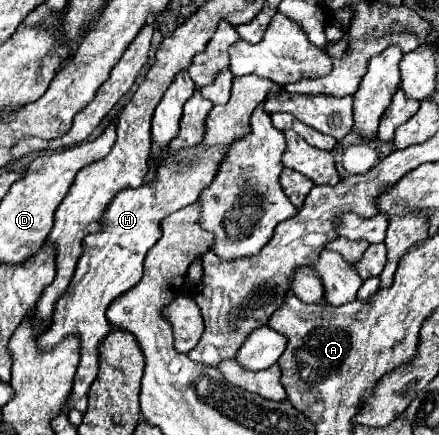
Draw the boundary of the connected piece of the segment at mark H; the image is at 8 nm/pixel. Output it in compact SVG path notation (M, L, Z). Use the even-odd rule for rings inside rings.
M242 76L234 78L232 86L232 98L224 106L214 106L210 110L210 116L206 120L206 136L202 144L190 150L180 150L176 156L170 156L170 152L164 152L164 158L160 162L160 168L156 172L156 182L144 184L140 188L126 188L108 206L104 212L104 228L96 234L90 234L84 240L84 254L80 256L80 262L74 270L72 282L68 284L68 290L62 294L62 298L54 306L52 314L52 328L44 332L38 340L40 348L46 350L48 346L56 346L60 340L64 340L68 334L78 334L82 338L82 360L74 378L74 390L68 398L68 408L76 404L82 396L88 394L96 374L98 374L98 348L104 342L106 334L112 330L106 320L106 310L110 302L128 292L132 286L136 286L142 278L142 262L146 258L146 252L160 240L162 220L188 206L194 204L200 196L200 190L204 186L210 186L212 178L216 176L216 170L220 168L220 162L224 158L224 150L240 138L246 136L250 130L250 116L256 106L272 94L272 90L282 90L284 86L276 86L274 82L262 80L258 76Z

